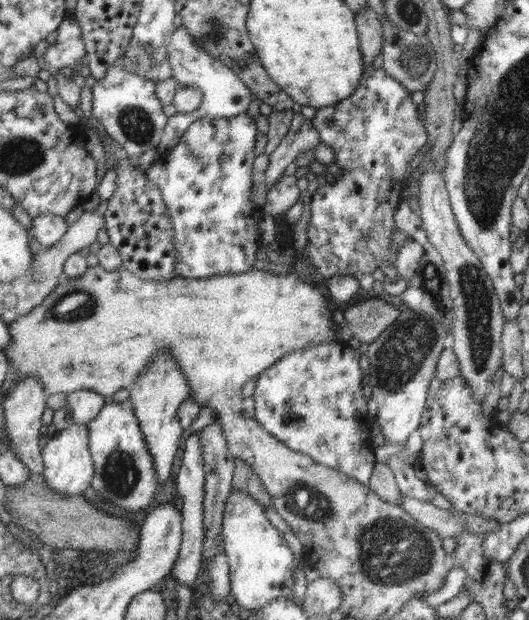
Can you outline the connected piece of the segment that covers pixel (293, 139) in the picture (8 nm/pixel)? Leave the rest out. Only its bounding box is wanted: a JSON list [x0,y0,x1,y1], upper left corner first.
[265,112,320,186]

